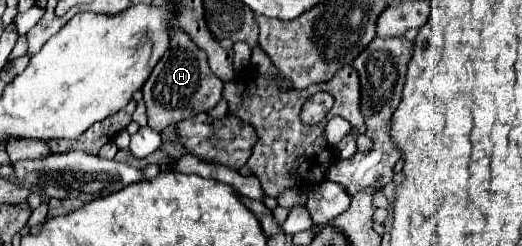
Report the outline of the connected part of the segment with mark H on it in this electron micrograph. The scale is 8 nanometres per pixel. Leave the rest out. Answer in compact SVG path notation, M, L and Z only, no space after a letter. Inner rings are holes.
M173 27L171 51L163 55L163 59L157 63L151 77L141 89L143 101L147 105L149 127L161 133L169 125L189 119L201 111L211 111L221 101L221 91L223 91L223 81L211 71L207 55L191 41L191 37L185 31Z

